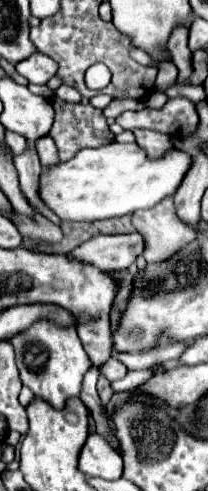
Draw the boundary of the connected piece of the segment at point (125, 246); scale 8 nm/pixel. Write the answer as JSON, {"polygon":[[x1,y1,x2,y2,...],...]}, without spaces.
{"polygon":[[138,232,116,236,94,236,76,246,68,256,80,264,92,264,102,272,116,272,128,268,142,254,144,240]]}

